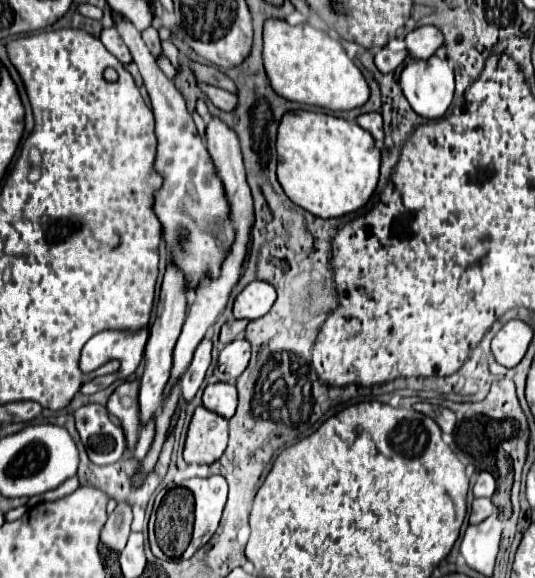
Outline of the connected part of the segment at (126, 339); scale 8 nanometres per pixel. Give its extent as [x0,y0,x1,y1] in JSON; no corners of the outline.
[81,328,149,380]

